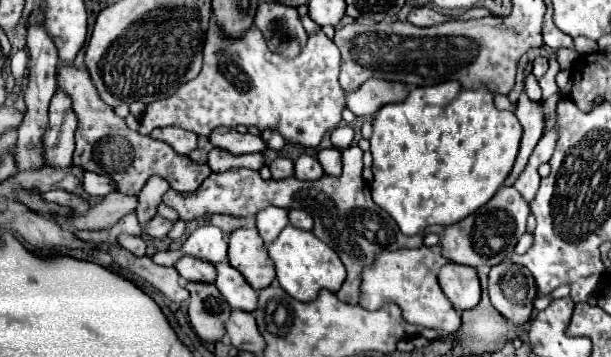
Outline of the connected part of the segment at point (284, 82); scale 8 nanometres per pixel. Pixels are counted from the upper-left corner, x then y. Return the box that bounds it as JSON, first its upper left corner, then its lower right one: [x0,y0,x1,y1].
[140,20,344,148]

